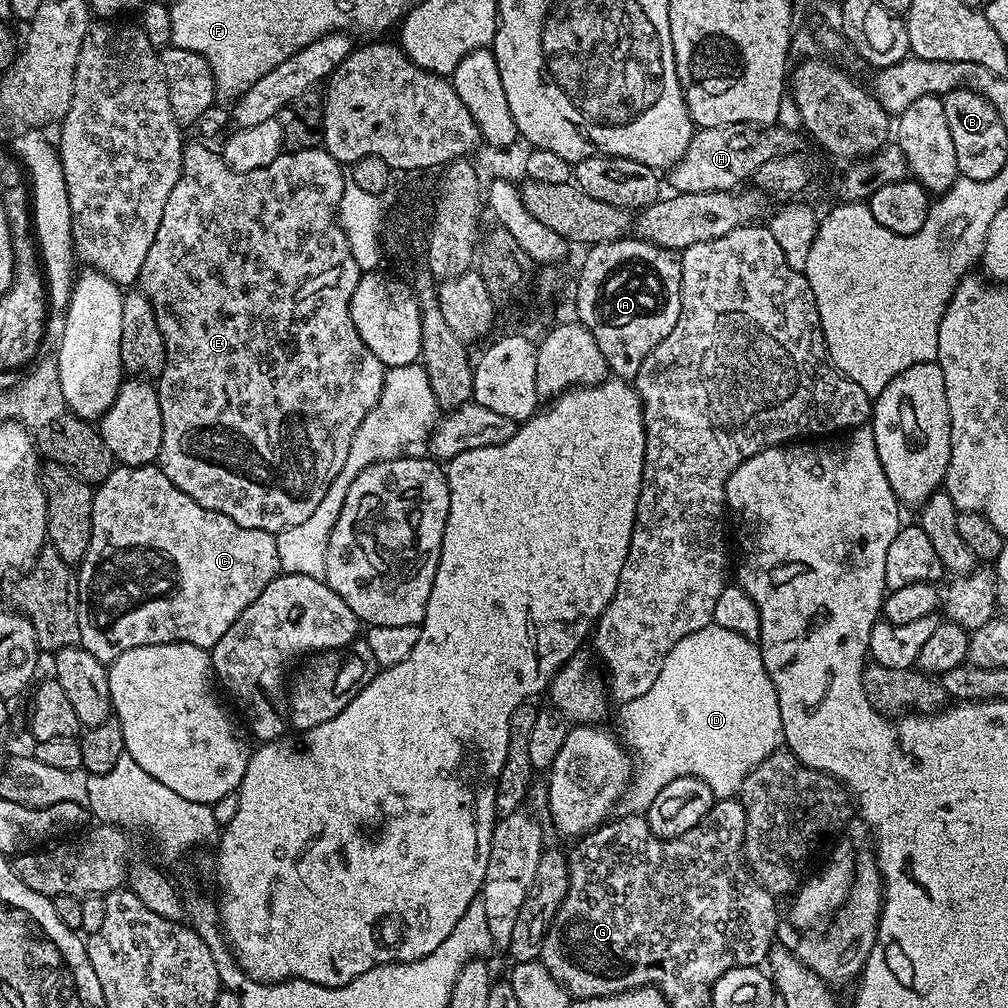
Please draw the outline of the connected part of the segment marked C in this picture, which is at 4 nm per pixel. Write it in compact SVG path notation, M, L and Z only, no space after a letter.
M121 464L113 467L107 478L95 485L92 493L92 533L90 534L90 546L86 550L86 558L78 565L78 579L80 582L80 605L78 606L78 630L80 631L79 647L86 649L94 658L98 658L105 666L111 665L113 660L118 659L126 650L134 650L138 646L150 646L151 644L193 644L199 648L212 649L230 630L230 626L270 586L274 577L281 575L280 563L278 562L278 546L273 533L266 530L254 530L246 526L238 526L226 514L218 514L214 510L206 510L190 494L182 494L170 478L156 464L146 466L126 466Z

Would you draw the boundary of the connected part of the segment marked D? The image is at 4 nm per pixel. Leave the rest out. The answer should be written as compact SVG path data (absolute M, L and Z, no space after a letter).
M714 623L707 624L702 630L694 630L694 634L686 634L686 638L682 638L682 642L678 642L674 646L674 650L670 650L670 654L666 654L666 658L662 662L662 670L658 670L658 678L654 682L654 686L650 686L650 690L646 690L646 694L642 694L642 698L627 701L621 708L624 708L620 712L620 728L624 731L622 740L635 756L634 775L631 779L631 785L618 803L618 812L622 816L639 816L647 813L650 802L654 802L654 798L658 798L658 790L662 790L662 786L674 782L674 778L679 776L689 776L706 782L706 786L710 786L710 790L715 794L717 800L733 799L739 793L744 779L767 756L777 752L781 745L784 744L782 714L778 706L778 694L776 693L774 682L762 662L759 643L742 638L742 634L734 634L734 630L722 630L722 626Z

